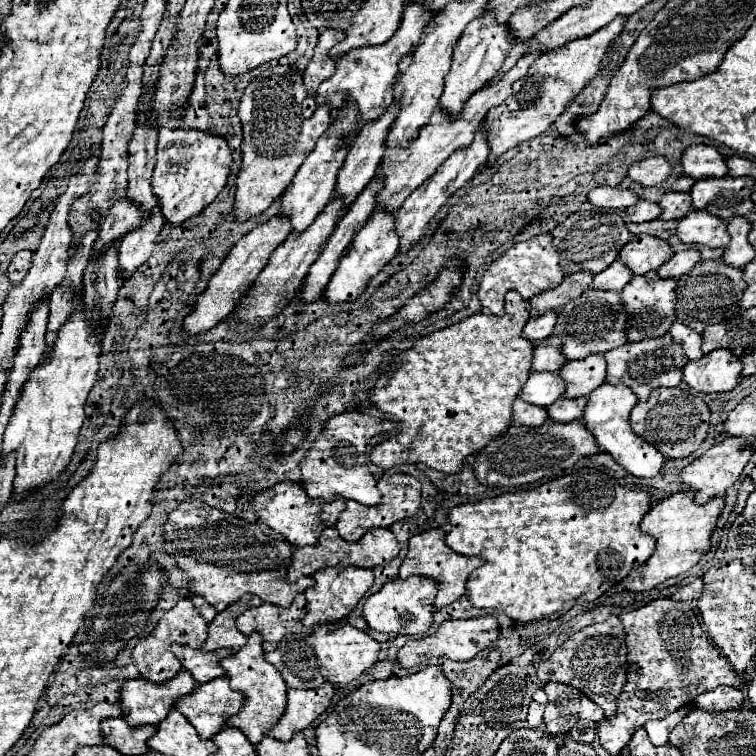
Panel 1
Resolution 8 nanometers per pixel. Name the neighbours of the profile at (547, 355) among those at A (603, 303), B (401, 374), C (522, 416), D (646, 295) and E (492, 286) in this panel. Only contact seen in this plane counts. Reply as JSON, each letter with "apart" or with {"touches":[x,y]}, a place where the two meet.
{"A":{"touches":[561,346]},"B":{"touches":[532,356]},"C":"apart","D":"apart","E":"apart"}

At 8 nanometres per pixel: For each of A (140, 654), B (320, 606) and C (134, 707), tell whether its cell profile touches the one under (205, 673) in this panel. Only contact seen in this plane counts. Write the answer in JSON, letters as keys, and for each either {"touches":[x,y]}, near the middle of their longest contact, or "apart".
{"A":{"touches":[176,656]},"B":"apart","C":{"touches":[191,675]}}

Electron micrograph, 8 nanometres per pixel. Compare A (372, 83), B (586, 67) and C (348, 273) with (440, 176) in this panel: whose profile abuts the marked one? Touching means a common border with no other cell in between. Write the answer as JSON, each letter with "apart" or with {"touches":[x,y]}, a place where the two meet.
{"A":"apart","B":{"touches":[487,145]},"C":{"touches":[396,231]}}

